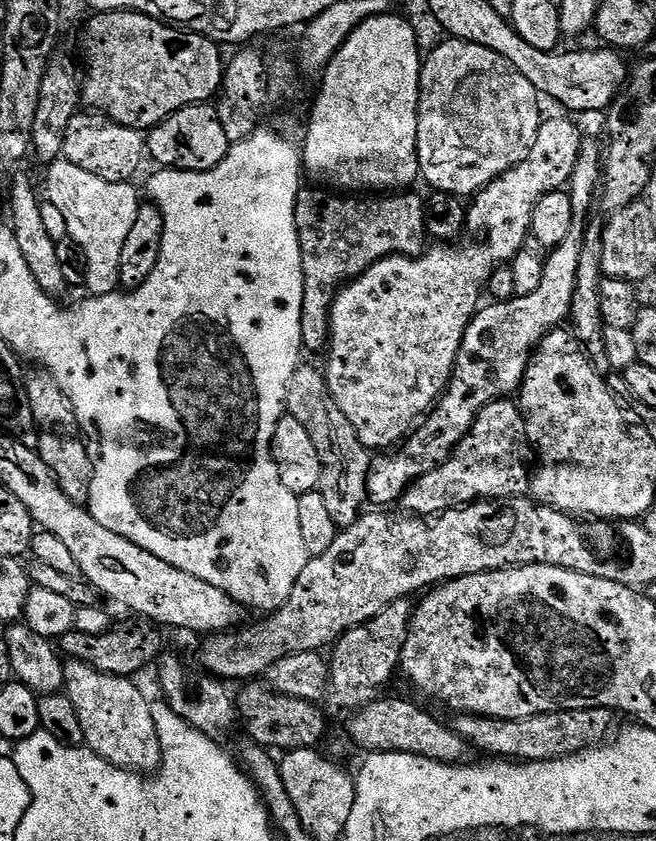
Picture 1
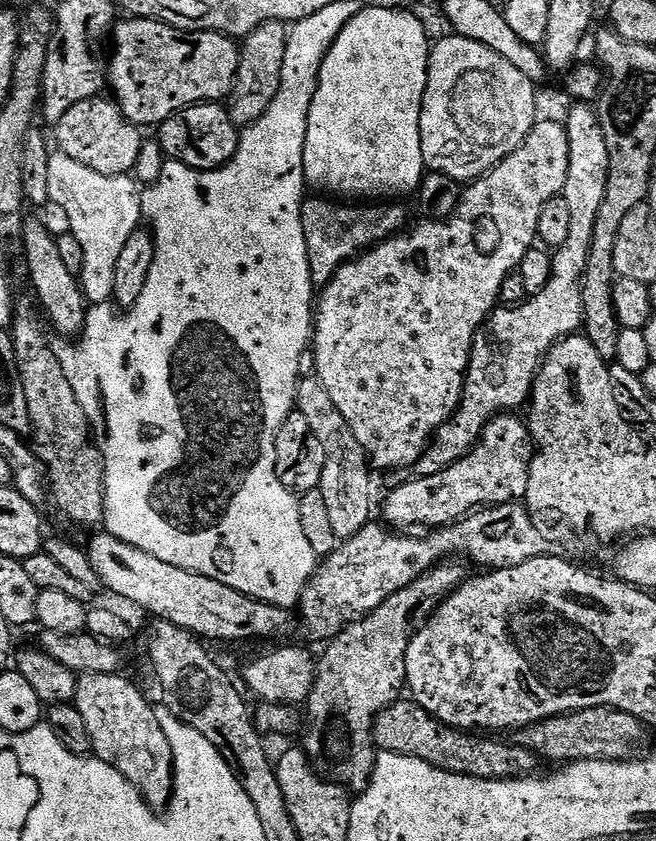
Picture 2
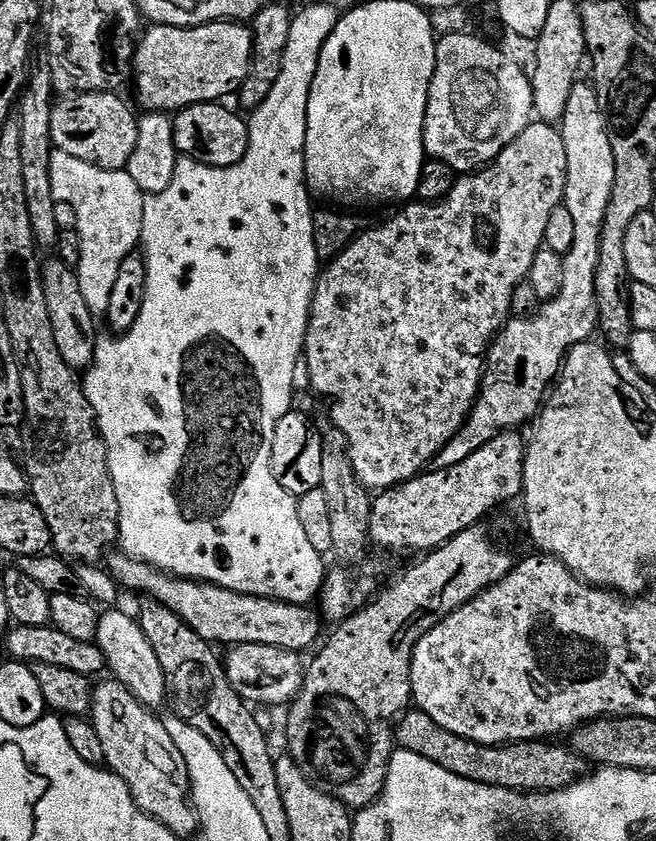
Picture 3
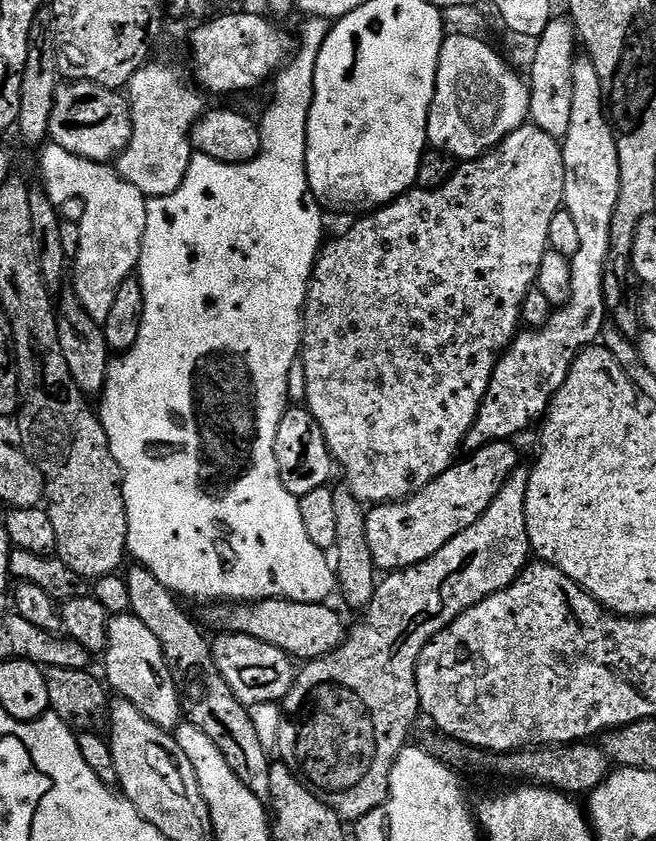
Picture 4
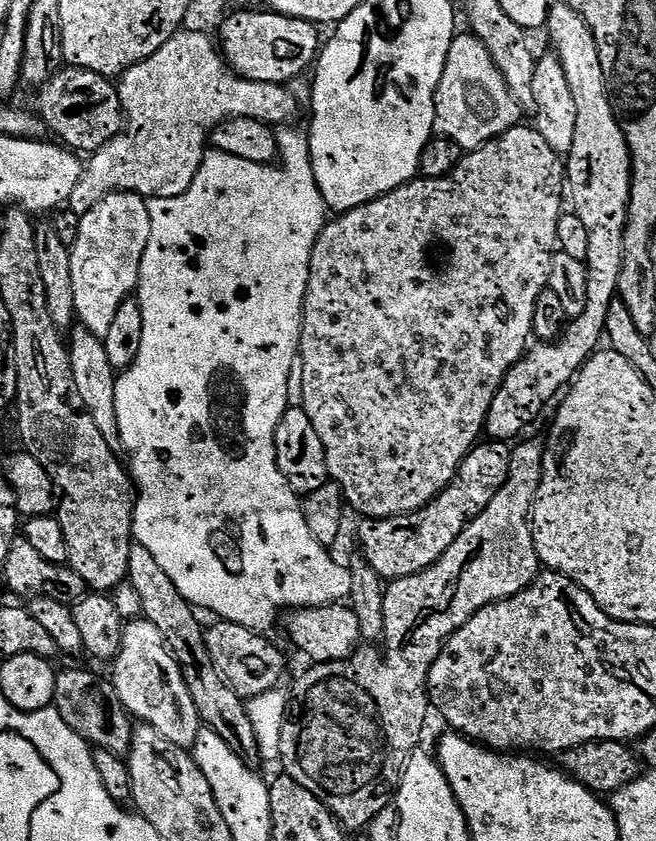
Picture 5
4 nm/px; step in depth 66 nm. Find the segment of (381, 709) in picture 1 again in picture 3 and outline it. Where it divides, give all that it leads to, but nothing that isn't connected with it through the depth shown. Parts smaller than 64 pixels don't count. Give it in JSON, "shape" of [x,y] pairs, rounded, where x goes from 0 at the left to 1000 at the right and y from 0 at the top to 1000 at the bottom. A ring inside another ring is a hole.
{"shape":[[[623,844],[616,848],[604,868],[604,883],[617,894],[630,894],[668,911],[710,925],[755,937],[770,937],[779,942],[816,944],[849,942],[870,932],[880,932],[898,922],[899,908],[870,887],[835,880],[791,880],[787,885],[730,885],[716,882],[698,873],[686,873],[680,863],[668,863],[662,854],[648,847]]]}

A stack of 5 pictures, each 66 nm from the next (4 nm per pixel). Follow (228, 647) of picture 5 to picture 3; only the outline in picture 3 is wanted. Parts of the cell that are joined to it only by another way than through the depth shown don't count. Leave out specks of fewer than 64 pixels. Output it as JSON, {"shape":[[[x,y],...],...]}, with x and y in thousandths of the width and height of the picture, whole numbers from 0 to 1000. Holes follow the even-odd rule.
{"shape":[[[363,766],[345,780],[348,805],[357,820],[380,838],[433,837],[444,838],[463,818],[466,790],[459,776],[430,773],[424,768],[398,766]]]}

